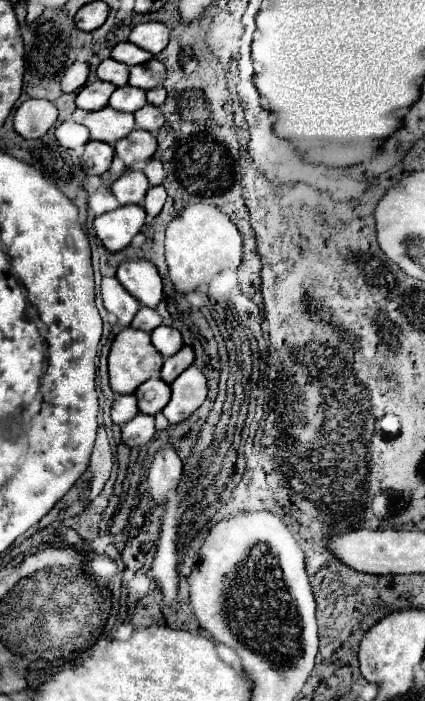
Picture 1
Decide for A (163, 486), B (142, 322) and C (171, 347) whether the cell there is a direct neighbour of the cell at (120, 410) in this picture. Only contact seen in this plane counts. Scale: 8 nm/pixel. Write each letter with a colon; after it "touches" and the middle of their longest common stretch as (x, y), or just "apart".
A: apart
B: apart
C: apart

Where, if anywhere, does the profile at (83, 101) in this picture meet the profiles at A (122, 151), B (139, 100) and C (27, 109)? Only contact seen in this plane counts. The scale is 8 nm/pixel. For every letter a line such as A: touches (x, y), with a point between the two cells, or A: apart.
A: apart
B: touches (110, 95)
C: apart

